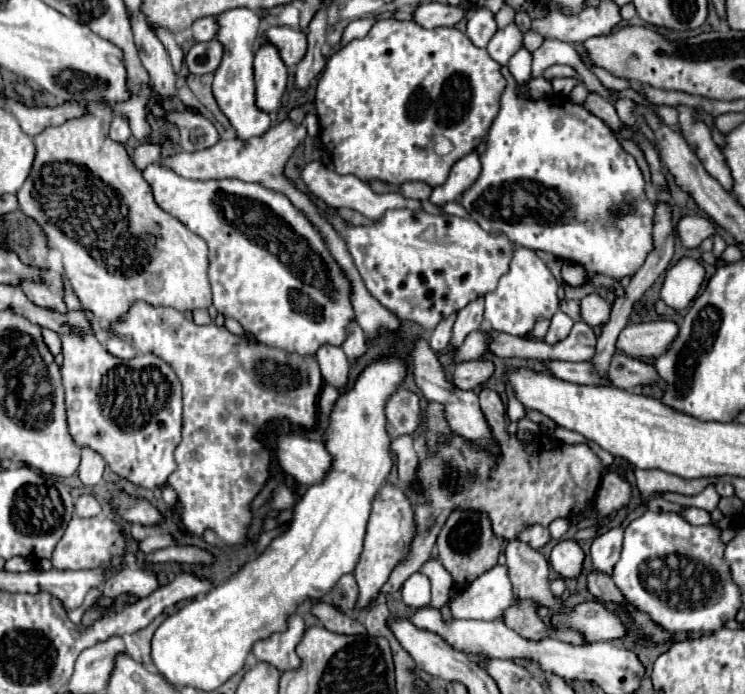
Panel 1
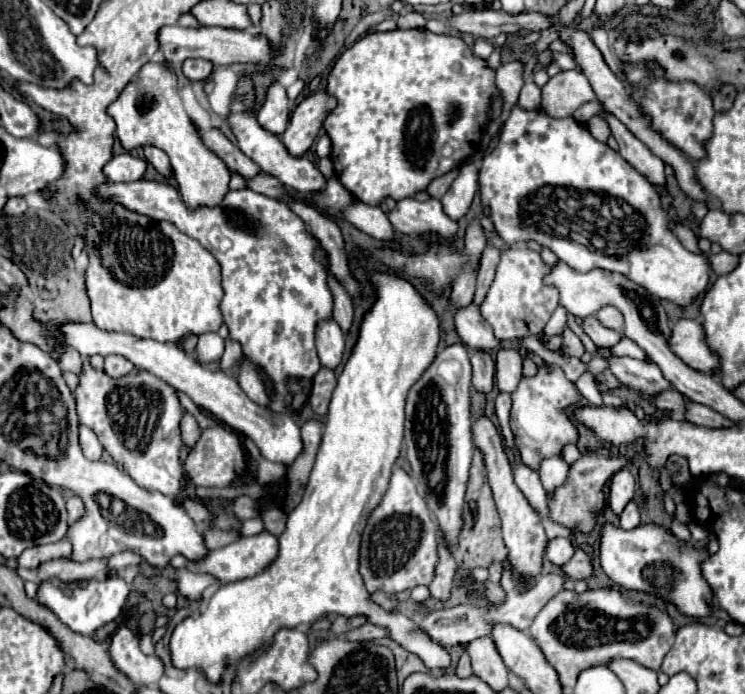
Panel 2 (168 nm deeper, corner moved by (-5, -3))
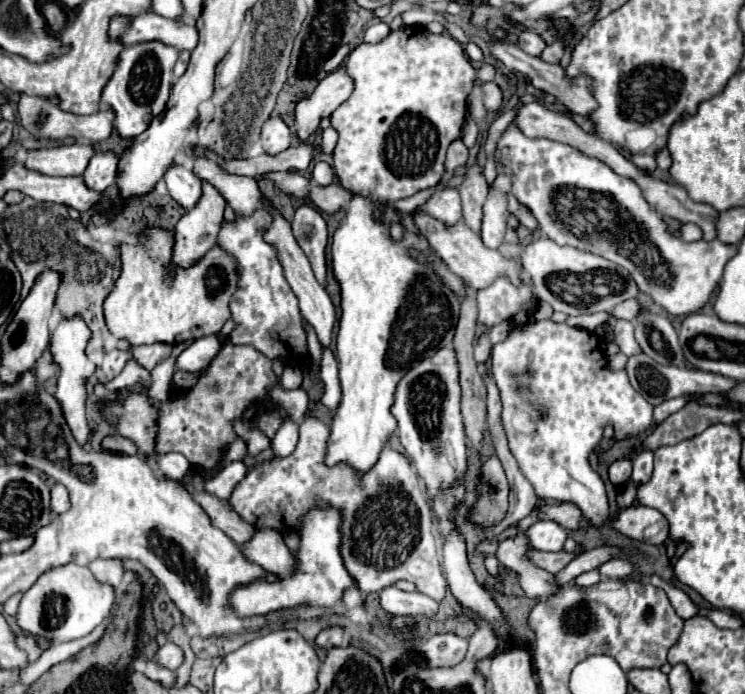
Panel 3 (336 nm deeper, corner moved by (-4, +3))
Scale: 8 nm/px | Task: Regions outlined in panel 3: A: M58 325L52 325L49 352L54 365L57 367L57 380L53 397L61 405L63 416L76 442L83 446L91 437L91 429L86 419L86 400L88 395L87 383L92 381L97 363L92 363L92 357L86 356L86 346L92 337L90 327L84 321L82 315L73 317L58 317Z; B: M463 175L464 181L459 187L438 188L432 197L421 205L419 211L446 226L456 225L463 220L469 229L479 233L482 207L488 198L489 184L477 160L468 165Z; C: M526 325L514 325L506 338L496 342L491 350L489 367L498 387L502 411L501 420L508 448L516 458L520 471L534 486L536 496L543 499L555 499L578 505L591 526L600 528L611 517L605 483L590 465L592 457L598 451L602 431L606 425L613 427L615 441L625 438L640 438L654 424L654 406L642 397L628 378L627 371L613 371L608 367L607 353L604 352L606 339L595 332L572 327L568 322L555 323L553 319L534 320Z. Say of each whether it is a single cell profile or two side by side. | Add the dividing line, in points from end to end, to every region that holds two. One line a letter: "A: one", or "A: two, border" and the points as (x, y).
A: one
B: two, border (457, 188), (460, 204), (463, 219)
C: one

